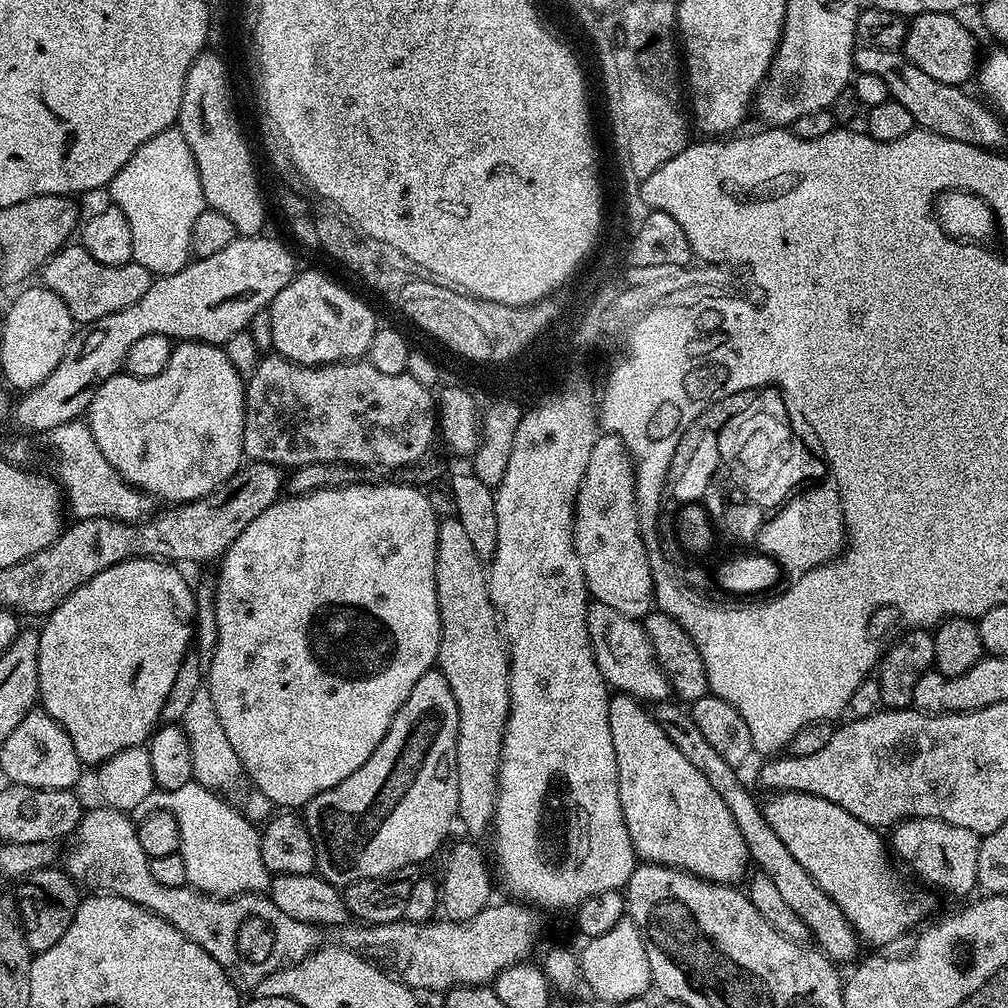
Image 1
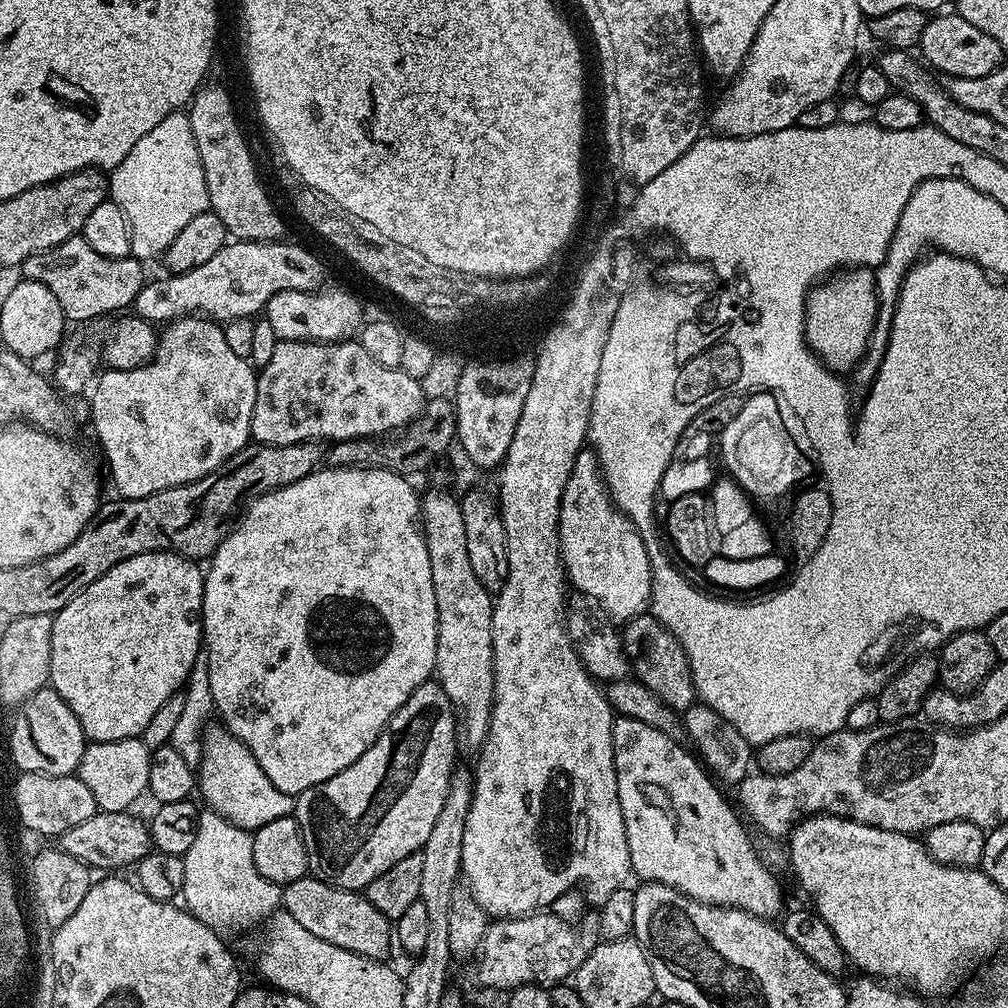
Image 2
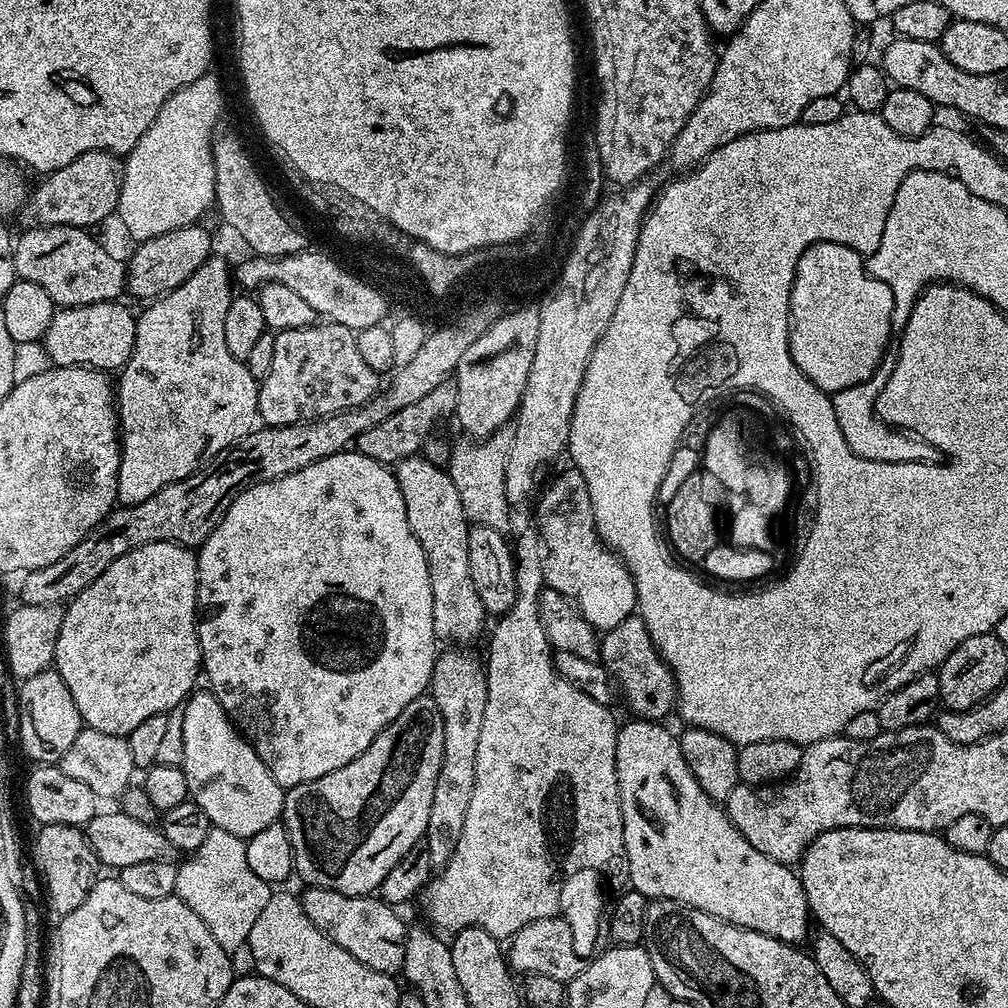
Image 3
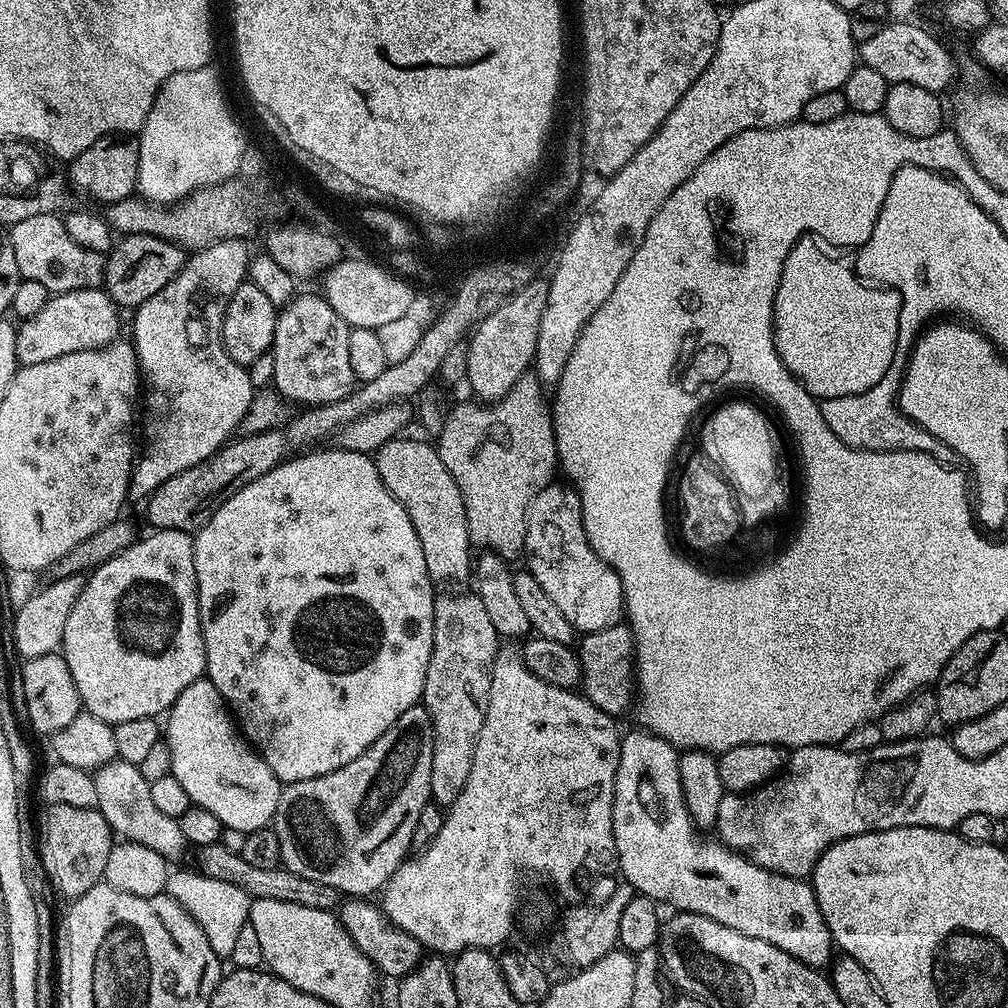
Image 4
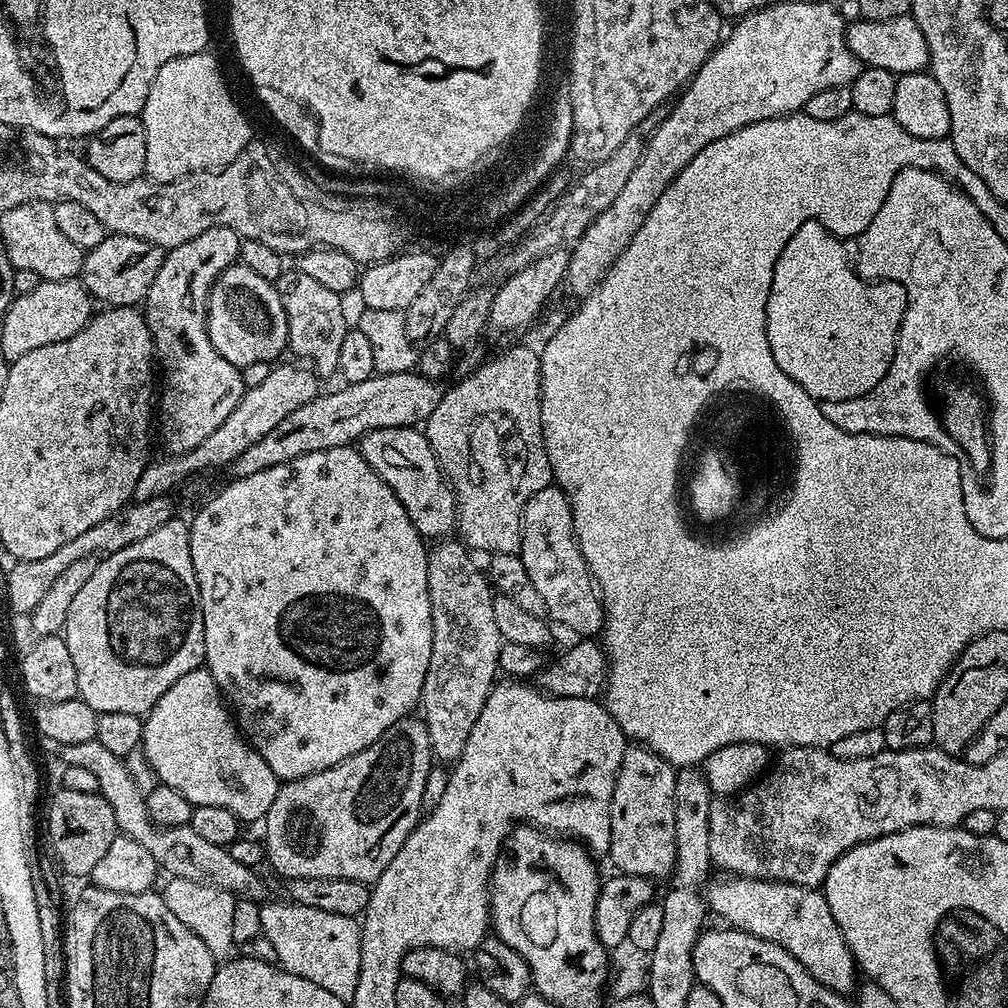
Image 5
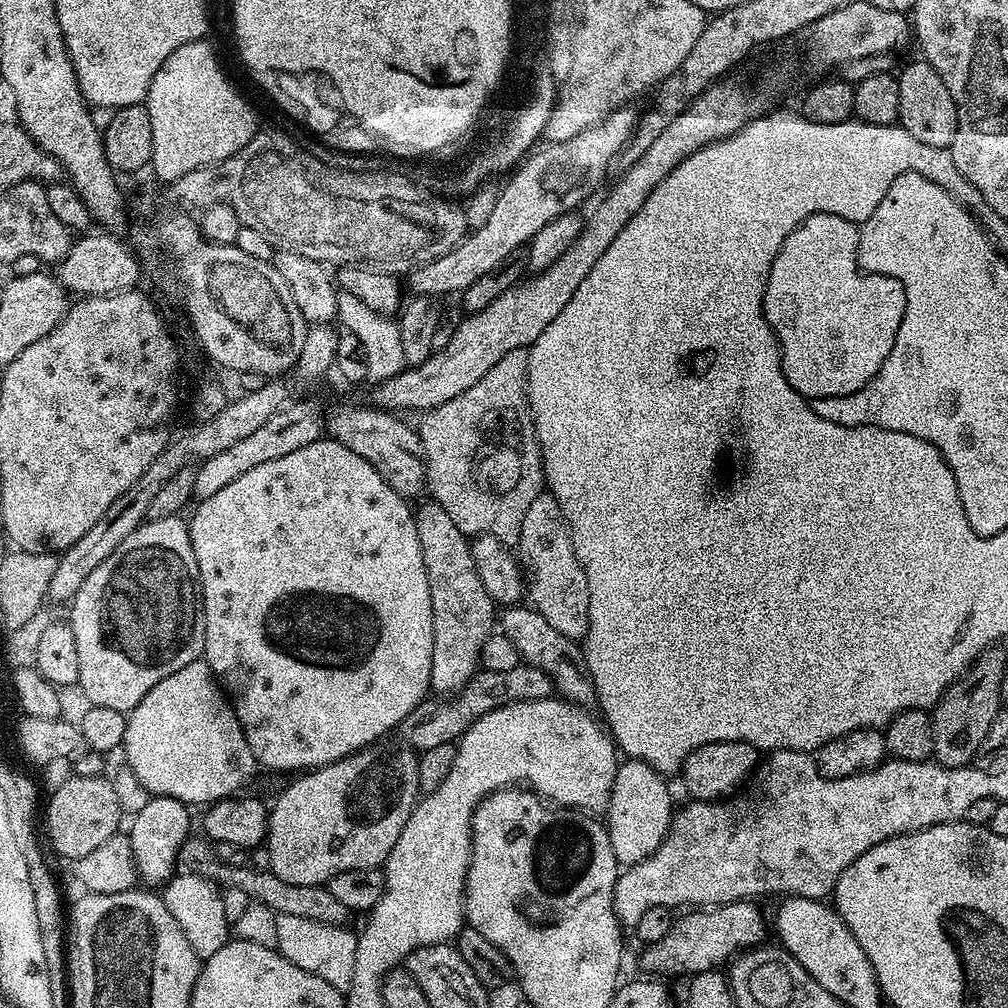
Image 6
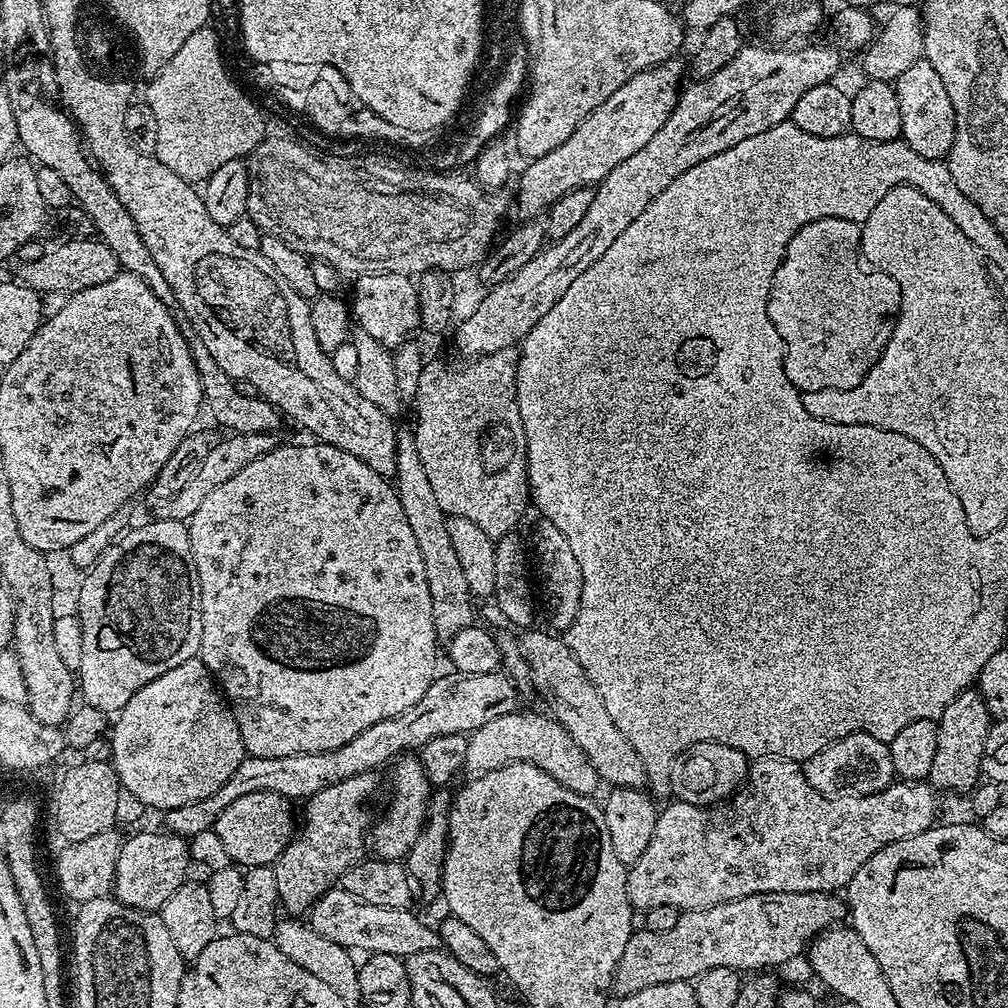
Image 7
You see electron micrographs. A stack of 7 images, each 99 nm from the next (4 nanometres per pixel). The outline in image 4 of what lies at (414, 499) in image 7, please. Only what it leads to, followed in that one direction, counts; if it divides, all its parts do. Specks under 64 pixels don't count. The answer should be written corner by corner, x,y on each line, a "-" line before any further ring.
474,595
456,596
453,600
436,600
434,614
434,634
432,635
432,653
424,679
422,706
432,719
432,791
433,801
451,806
456,793
466,782
468,770
472,767
472,751
476,745
476,735
484,721
484,709
488,707
490,682
492,681
492,663
501,647
501,637
497,636
490,617
486,615
486,606

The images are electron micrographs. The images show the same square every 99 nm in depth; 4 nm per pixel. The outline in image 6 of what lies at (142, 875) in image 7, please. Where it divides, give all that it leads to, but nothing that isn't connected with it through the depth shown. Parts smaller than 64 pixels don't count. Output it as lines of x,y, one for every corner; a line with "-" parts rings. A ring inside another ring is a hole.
152,796
146,806
131,817
132,832
127,833
128,841
134,854
136,875
145,885
163,886
172,879
178,868
180,851
188,839
192,828
192,816
189,805
178,798
-
176,868
176,869
175,869

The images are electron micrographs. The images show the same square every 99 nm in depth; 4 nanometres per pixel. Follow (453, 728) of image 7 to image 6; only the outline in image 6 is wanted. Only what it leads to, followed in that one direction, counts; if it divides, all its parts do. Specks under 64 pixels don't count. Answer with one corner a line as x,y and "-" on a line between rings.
520,662
512,670
477,671
476,675
463,692
455,698
428,698
420,704
408,717
400,723
399,735
403,743
413,750
425,752
430,746
442,746
459,741
471,724
490,710
501,708
507,704
530,702
531,700
547,700
553,695
552,679
546,670
538,670
538,666

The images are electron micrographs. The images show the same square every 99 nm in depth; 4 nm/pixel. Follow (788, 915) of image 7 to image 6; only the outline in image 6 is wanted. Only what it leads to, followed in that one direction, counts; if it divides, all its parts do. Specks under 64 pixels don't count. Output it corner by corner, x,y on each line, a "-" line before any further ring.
751,899
730,902
713,907
711,910
692,910
689,916
684,916
673,923
670,934
662,938
662,942
649,944
643,949
640,964
645,973
665,972
672,976
675,972
711,972
727,965
737,954
763,945
764,916
760,913
759,903

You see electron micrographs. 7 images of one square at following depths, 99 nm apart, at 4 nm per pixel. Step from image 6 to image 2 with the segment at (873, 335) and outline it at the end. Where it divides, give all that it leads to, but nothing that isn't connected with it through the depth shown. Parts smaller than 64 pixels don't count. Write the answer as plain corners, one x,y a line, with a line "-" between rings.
871,268
837,270
820,281
808,294
804,307
804,337
808,346
827,368
837,374
855,369
864,356
870,330
874,330
880,297
876,295
876,278

